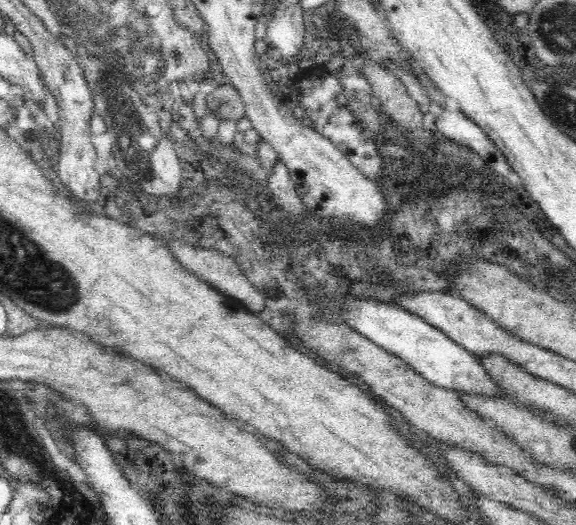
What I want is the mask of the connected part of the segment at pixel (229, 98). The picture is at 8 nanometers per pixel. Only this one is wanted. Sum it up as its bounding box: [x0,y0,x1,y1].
[206,83,246,122]

